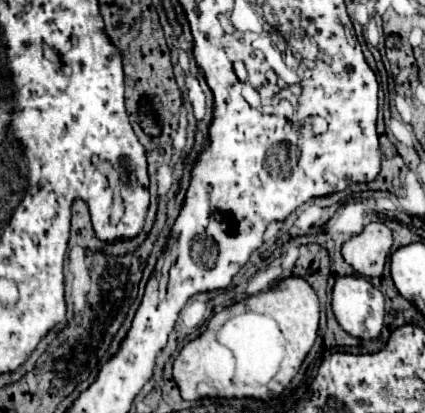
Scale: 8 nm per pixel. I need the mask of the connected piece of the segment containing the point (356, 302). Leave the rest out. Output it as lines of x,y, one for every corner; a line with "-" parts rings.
344,276
336,280
332,292
332,312
342,330
360,340
372,340
384,328
384,296
370,284
370,280
362,276

